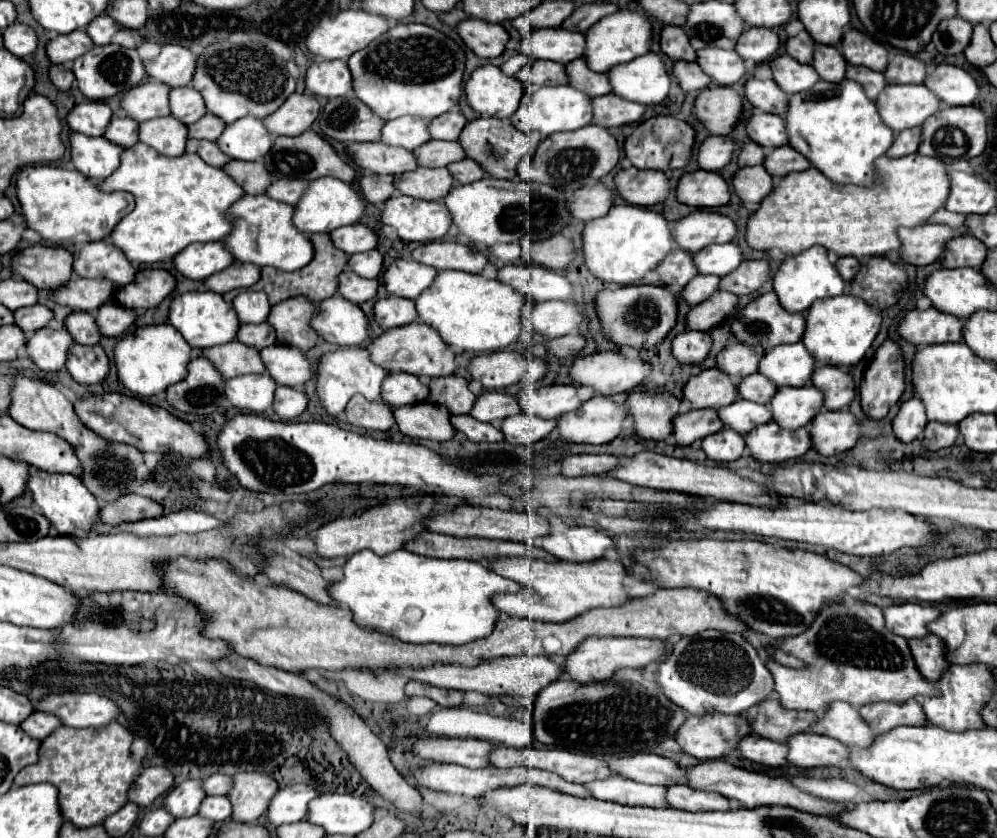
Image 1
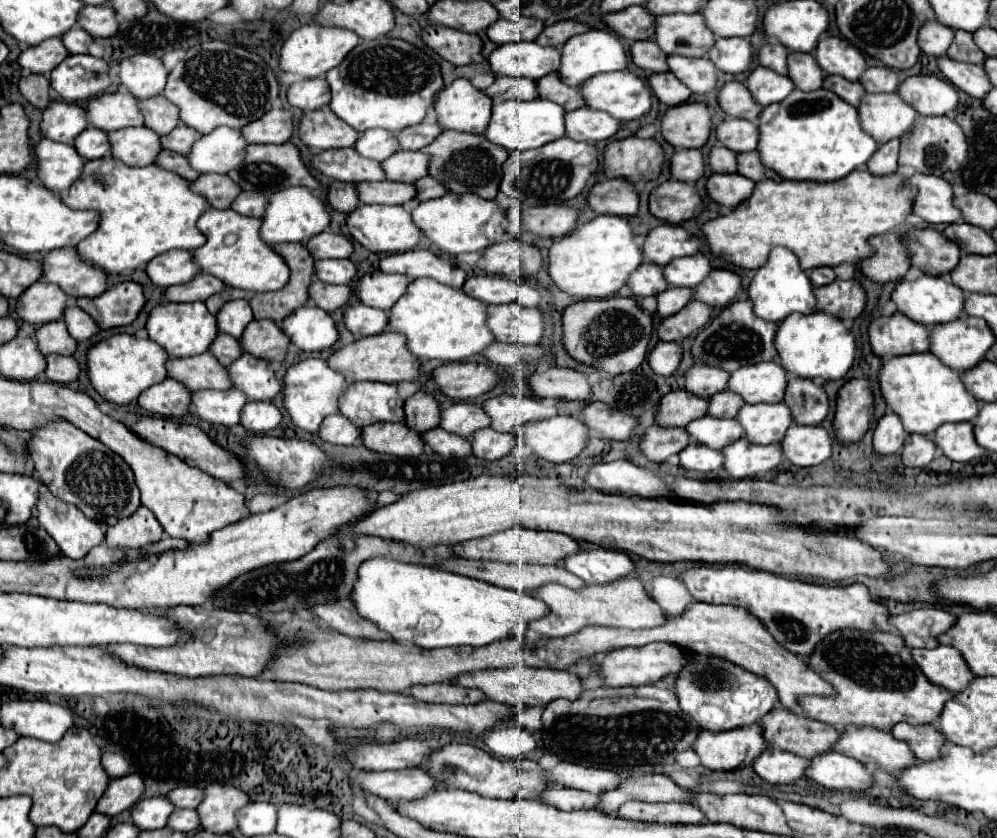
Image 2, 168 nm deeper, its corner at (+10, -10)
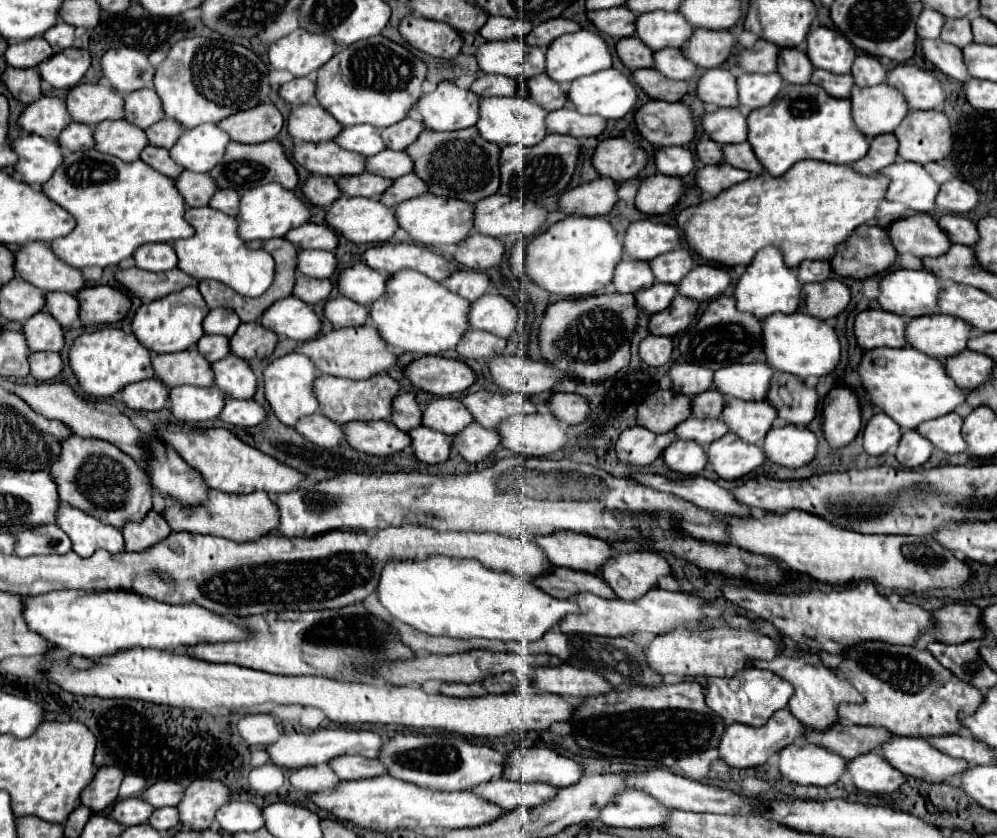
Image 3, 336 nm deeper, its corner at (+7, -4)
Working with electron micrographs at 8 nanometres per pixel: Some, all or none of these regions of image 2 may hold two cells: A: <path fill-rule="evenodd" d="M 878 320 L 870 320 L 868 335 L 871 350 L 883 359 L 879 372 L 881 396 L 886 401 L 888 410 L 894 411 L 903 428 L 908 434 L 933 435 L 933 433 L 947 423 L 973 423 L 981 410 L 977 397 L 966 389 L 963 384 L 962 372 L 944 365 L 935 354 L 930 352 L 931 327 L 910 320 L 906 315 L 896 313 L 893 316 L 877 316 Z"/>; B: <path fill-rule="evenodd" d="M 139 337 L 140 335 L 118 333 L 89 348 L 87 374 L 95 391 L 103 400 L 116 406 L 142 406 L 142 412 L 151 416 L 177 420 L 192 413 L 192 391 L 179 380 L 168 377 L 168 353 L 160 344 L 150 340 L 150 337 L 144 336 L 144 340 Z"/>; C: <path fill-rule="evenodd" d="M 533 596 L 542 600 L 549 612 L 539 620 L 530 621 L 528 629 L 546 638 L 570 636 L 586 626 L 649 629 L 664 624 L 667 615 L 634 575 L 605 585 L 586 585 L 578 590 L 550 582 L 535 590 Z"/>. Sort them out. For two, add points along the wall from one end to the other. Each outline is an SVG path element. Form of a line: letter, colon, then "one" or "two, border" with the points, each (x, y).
A: two, border (929, 351), (894, 355), (883, 359)
B: two, border (167, 377), (144, 389), (139, 394), (136, 404)
C: one

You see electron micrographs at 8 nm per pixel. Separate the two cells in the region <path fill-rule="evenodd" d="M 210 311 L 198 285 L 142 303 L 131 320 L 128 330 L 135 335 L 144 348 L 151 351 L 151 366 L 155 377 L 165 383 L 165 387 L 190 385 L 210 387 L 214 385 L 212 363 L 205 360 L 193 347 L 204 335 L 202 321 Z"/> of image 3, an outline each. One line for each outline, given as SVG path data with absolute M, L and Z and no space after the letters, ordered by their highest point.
M198 285L187 286L184 289L158 298L153 302L142 303L131 320L128 330L135 335L137 341L153 354L168 354L182 352L193 348L203 337L202 321L210 311L203 299Z
M194 348L168 354L154 353L151 356L151 366L155 377L168 388L181 385L214 385L212 363L205 360Z

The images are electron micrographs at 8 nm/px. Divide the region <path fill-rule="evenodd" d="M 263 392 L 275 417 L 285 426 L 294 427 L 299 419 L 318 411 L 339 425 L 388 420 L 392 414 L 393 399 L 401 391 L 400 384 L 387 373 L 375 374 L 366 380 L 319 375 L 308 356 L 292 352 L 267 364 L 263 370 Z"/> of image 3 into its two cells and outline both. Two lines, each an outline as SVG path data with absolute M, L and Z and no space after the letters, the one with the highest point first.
M292 352L267 364L263 370L264 399L269 402L273 414L285 426L294 427L302 417L316 414L320 411L316 394L312 391L312 382L319 377L316 365L309 360L308 356Z
M387 373L375 374L366 380L319 375L312 382L312 391L316 394L320 414L339 425L354 421L388 420L392 414L393 399L401 392L400 384Z

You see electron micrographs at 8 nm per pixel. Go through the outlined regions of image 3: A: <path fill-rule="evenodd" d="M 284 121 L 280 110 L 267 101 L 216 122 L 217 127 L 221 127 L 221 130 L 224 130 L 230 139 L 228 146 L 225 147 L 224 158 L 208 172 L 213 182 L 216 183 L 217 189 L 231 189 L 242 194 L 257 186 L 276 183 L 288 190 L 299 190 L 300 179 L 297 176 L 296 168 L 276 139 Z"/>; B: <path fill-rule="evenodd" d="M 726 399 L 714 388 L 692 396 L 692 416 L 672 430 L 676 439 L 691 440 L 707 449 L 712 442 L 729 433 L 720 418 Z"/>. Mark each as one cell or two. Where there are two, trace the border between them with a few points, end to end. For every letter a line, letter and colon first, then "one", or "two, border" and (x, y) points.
A: two, border (275, 139), (259, 143), (230, 141)
B: two, border (692, 416), (706, 417), (719, 418)

